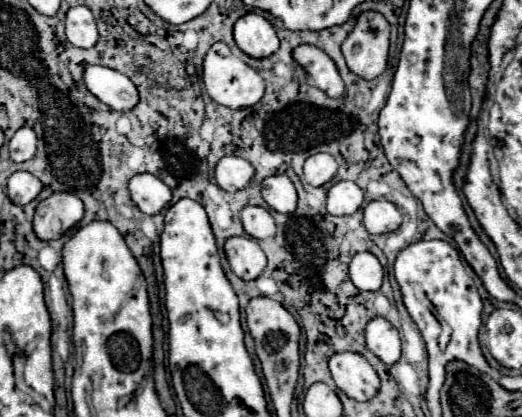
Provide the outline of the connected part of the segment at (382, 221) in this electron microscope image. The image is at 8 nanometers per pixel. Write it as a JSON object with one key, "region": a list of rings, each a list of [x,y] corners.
{"region":[[[385,199],[371,201],[369,205],[365,205],[363,211],[365,211],[365,219],[363,221],[365,221],[365,227],[367,227],[367,231],[371,235],[391,233],[391,231],[399,229],[399,225],[403,221],[401,211],[393,203],[389,203]]]}

